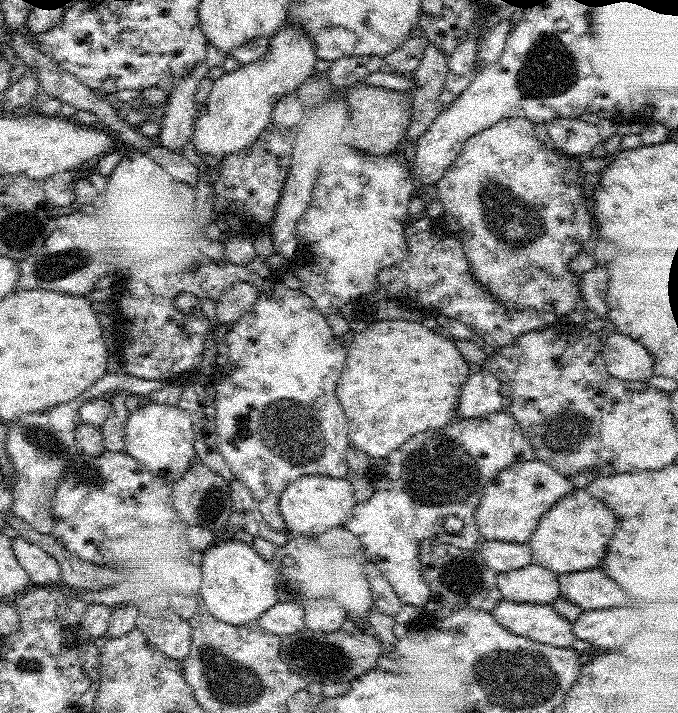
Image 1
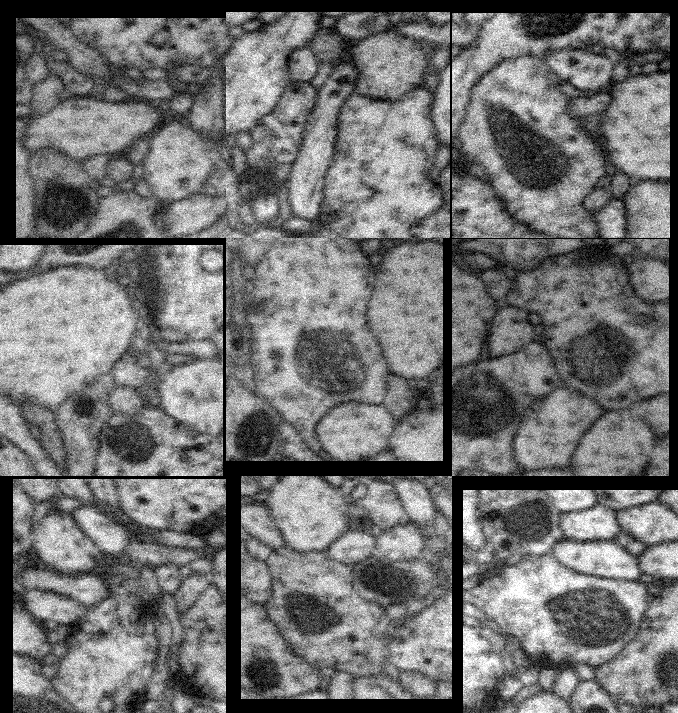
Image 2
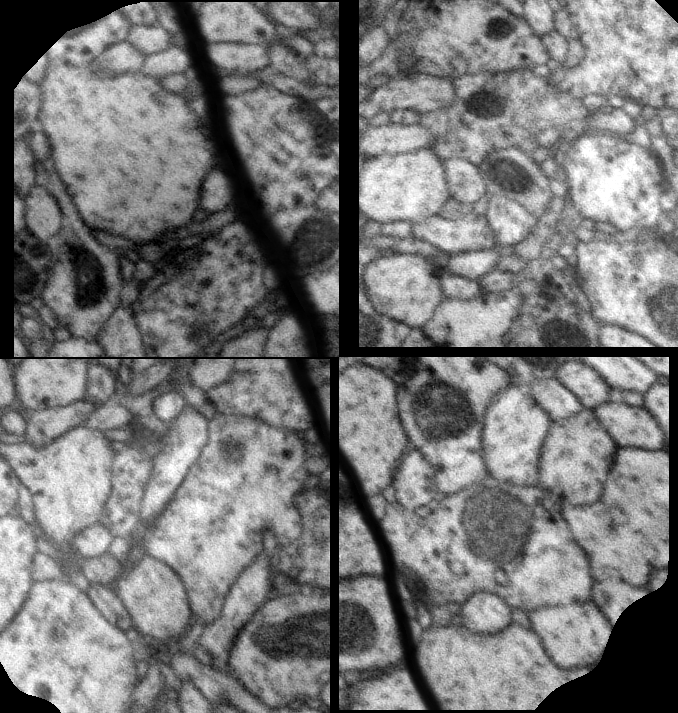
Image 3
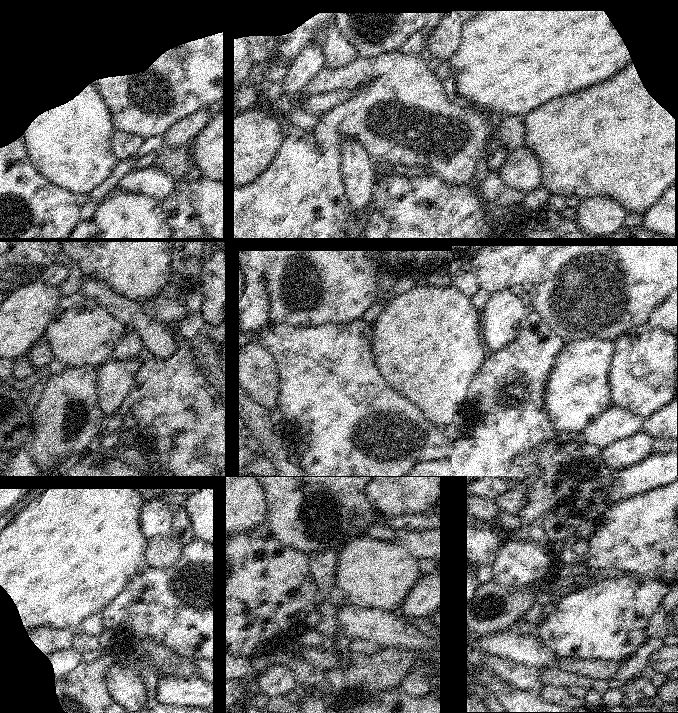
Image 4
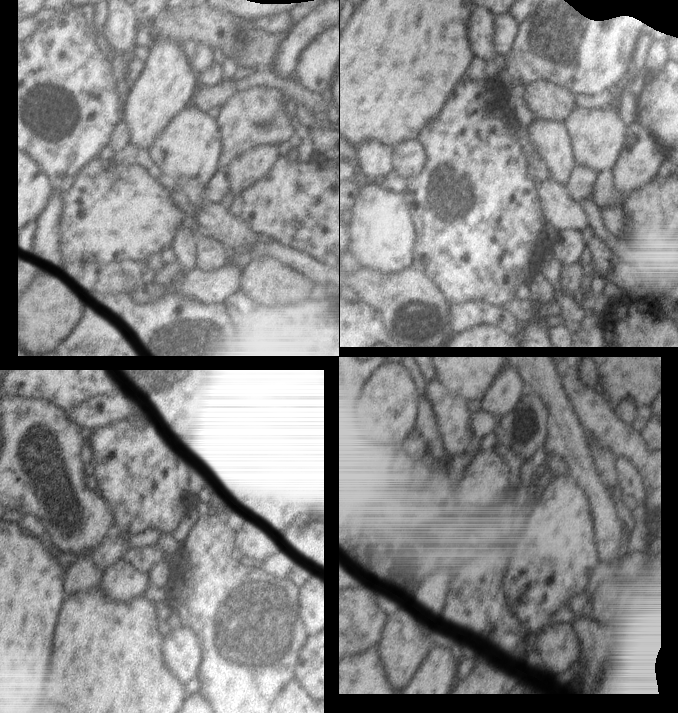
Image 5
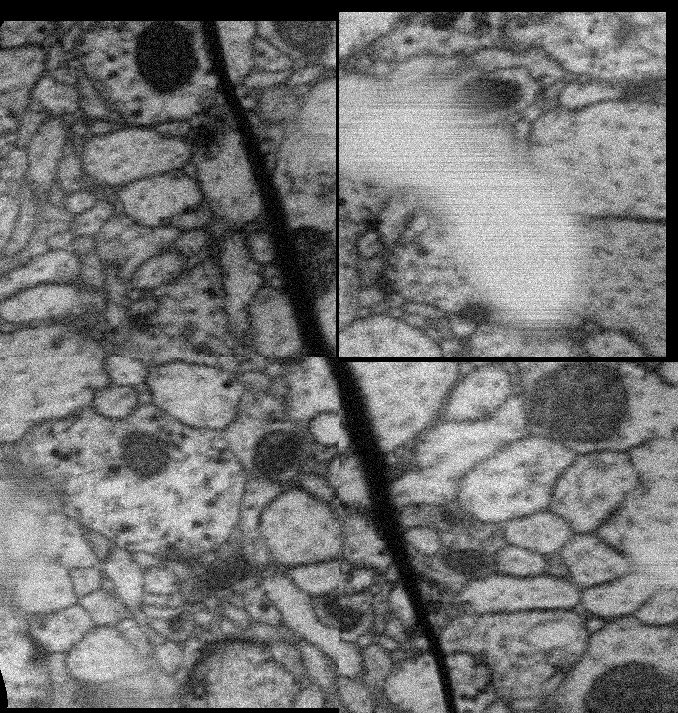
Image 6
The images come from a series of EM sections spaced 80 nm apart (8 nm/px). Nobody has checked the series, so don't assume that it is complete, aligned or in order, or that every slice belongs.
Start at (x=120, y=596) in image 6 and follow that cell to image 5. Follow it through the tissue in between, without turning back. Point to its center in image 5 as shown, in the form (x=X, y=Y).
(x=558, y=208)

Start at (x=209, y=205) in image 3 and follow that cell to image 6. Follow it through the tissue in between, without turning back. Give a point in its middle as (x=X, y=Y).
(x=124, y=368)

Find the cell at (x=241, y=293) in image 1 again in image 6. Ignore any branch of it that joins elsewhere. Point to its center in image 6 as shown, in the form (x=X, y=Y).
(x=277, y=316)

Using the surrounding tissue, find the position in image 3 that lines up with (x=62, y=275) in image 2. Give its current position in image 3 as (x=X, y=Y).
(x=91, y=221)

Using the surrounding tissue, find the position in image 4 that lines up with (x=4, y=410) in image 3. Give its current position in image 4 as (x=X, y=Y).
(x=47, y=285)

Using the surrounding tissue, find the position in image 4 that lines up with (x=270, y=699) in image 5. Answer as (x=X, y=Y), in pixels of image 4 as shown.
(x=662, y=295)

